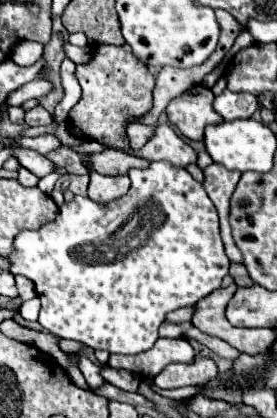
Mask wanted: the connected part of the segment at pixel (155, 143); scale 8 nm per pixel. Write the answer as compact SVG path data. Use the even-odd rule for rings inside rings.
M168 123L156 125L150 141L140 150L130 147L126 152L138 155L149 161L170 161L176 167L186 167L188 163L196 163L196 151L184 143Z

